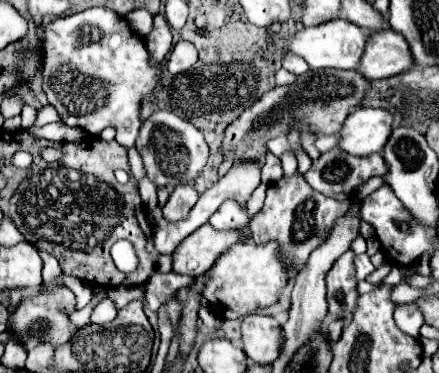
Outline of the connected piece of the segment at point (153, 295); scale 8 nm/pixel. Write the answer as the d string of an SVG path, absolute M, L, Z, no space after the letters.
M156 272L148 282L146 282L146 304L150 306L150 310L158 310L164 296L168 296L168 292L178 292L180 288L184 288L190 282L190 276L180 276L176 272Z

